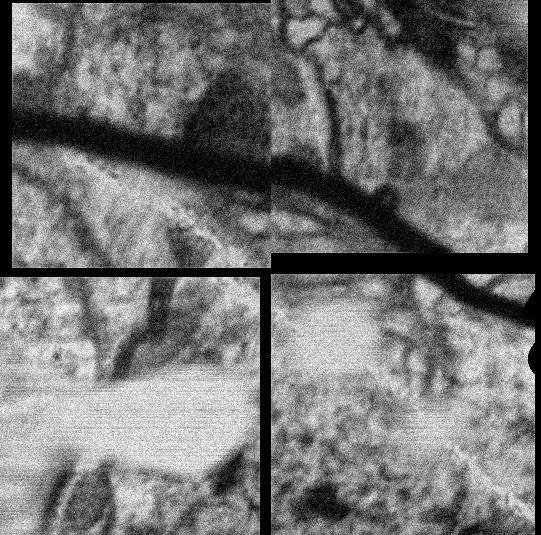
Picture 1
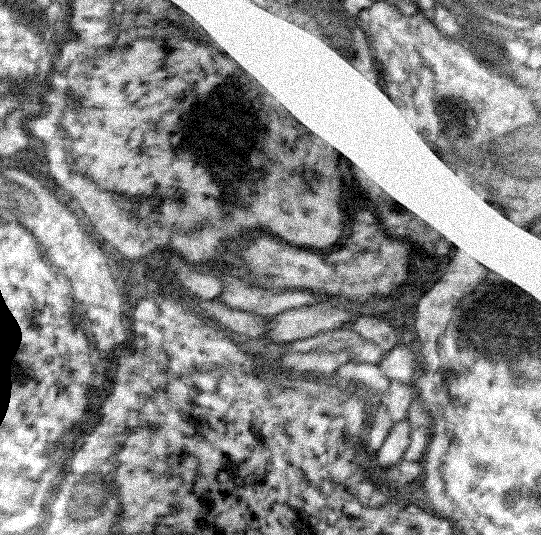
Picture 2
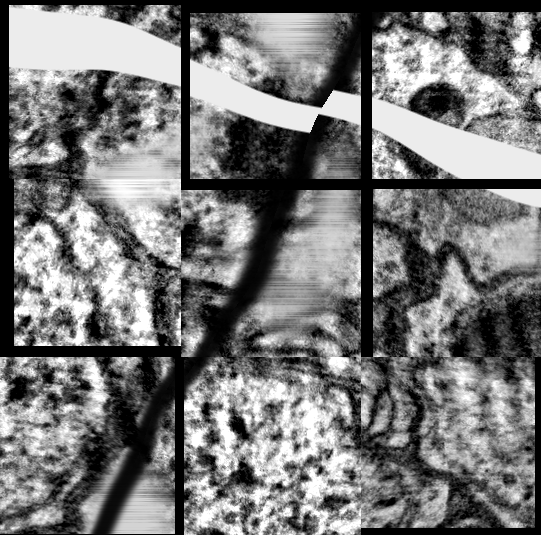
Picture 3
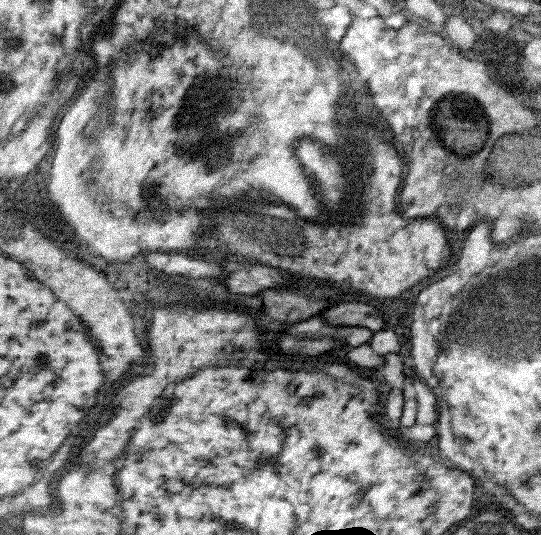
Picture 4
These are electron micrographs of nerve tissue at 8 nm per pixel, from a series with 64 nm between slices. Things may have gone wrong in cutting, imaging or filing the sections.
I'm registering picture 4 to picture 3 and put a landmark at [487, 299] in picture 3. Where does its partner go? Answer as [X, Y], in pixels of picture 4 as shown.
[499, 262]

